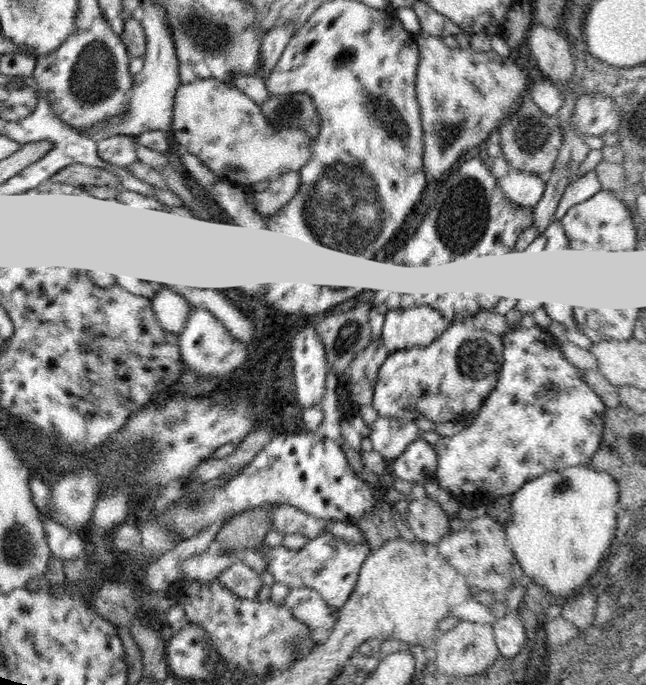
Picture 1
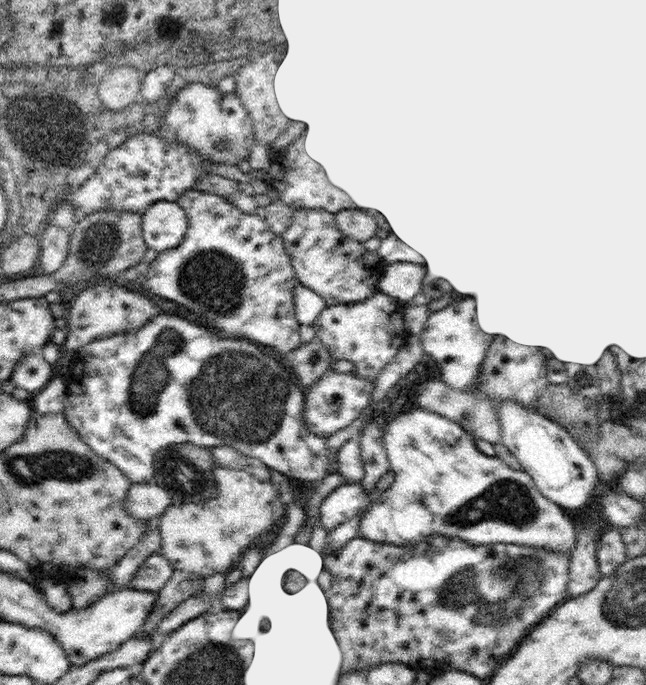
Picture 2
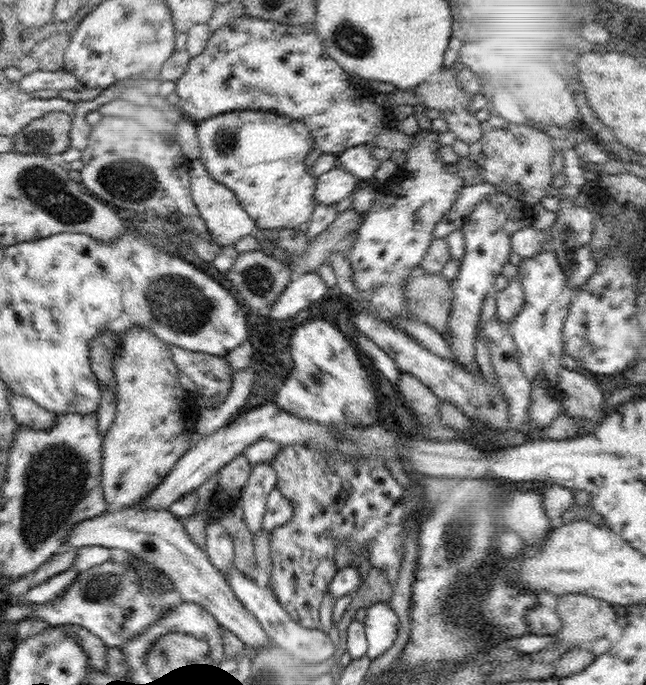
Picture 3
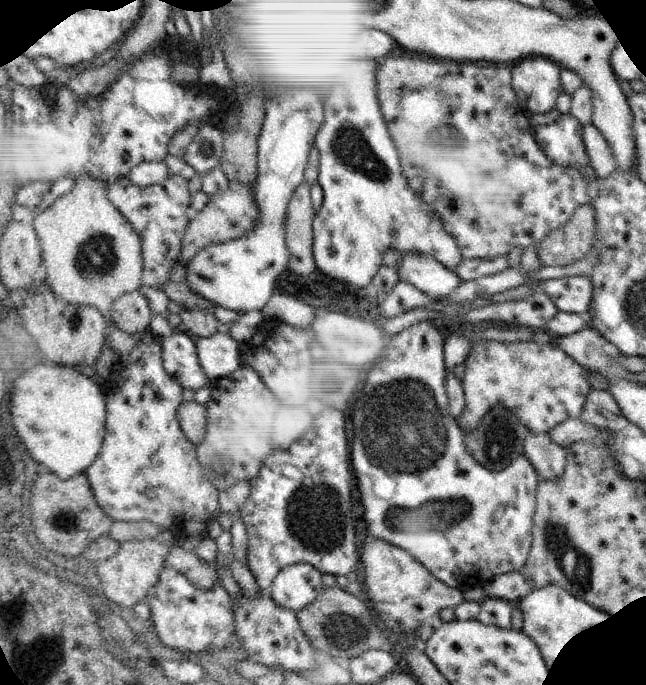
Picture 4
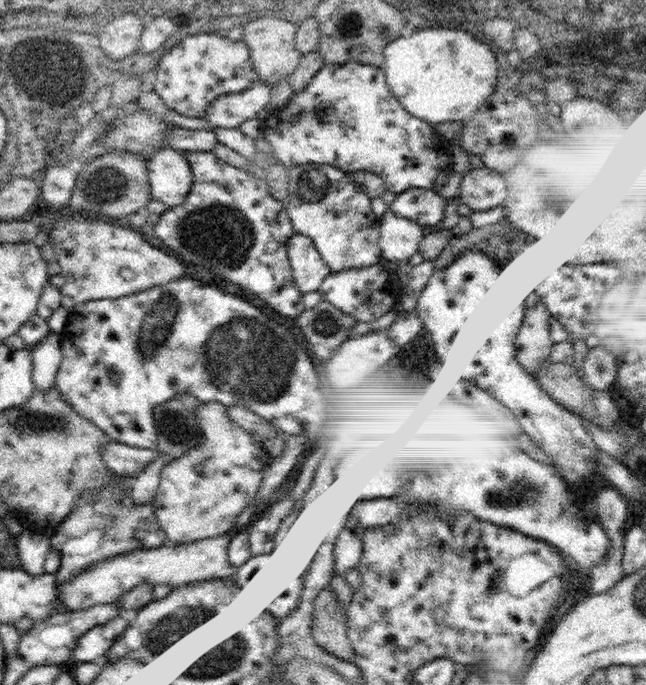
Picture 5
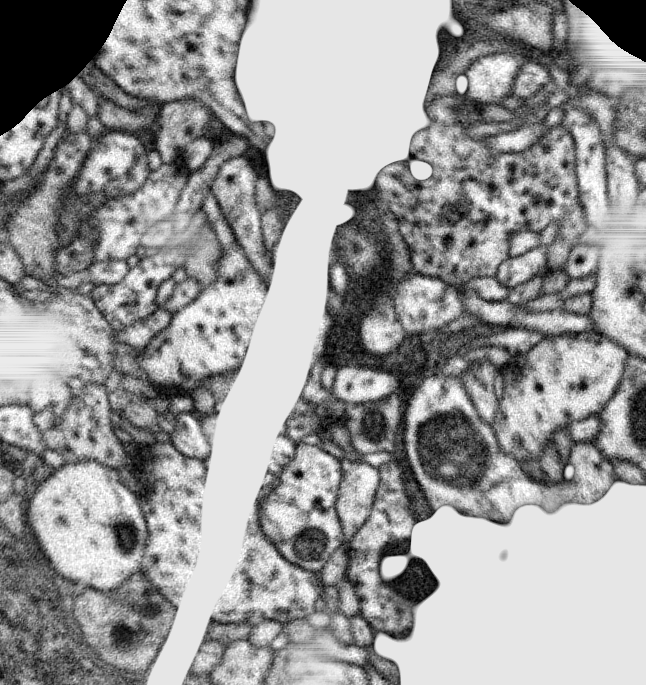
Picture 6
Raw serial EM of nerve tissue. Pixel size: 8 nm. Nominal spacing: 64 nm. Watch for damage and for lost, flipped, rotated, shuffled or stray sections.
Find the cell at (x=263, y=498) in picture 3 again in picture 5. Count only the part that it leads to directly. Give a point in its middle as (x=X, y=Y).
(x=349, y=550)

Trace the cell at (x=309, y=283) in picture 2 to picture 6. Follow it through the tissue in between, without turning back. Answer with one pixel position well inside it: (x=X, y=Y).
(x=297, y=513)

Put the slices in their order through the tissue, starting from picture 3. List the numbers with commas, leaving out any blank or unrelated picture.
3, 6, 1, 5, 4, 2

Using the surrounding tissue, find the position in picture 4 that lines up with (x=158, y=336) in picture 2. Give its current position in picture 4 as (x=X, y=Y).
(x=395, y=531)

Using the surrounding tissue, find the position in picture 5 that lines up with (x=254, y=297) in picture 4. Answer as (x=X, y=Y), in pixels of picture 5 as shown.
(x=430, y=304)

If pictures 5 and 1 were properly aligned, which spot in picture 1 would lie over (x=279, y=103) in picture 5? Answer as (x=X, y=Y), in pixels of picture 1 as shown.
(x=565, y=352)

